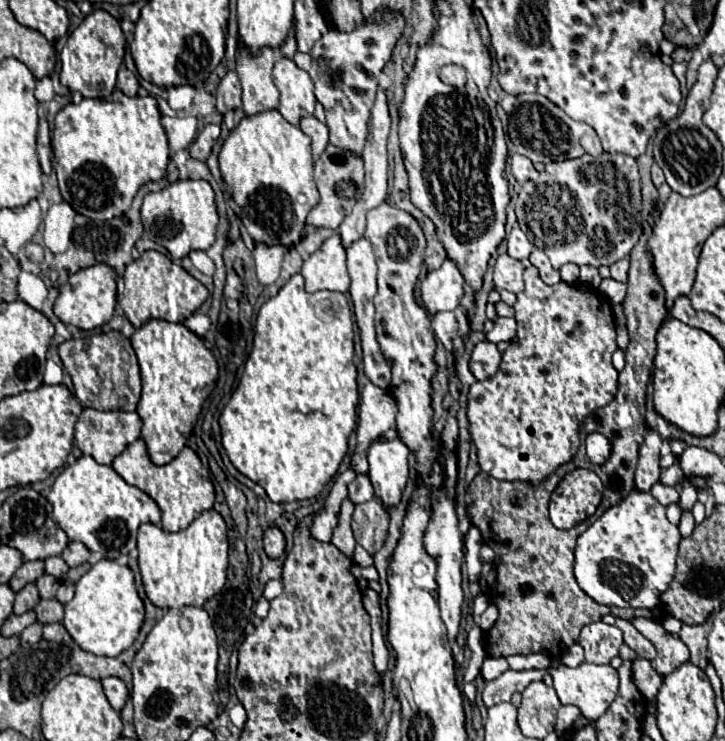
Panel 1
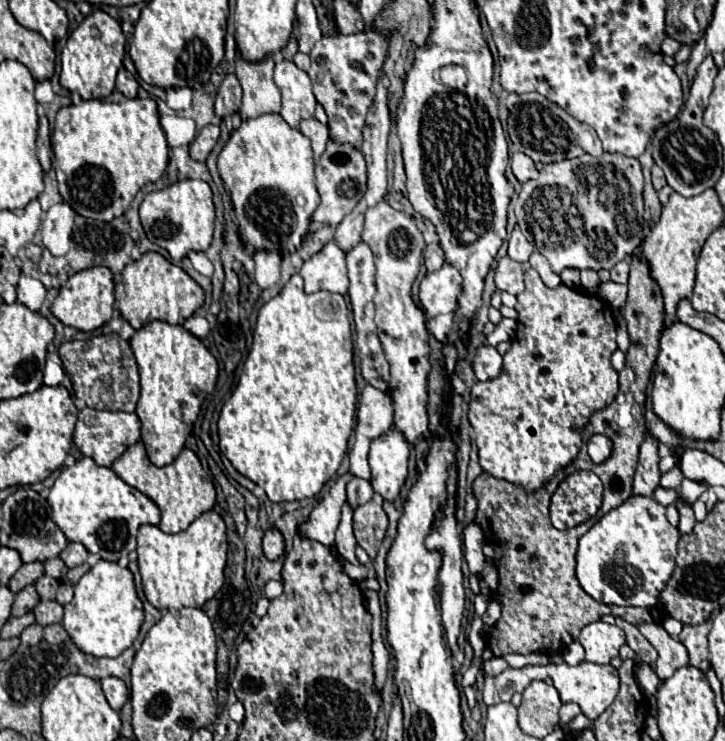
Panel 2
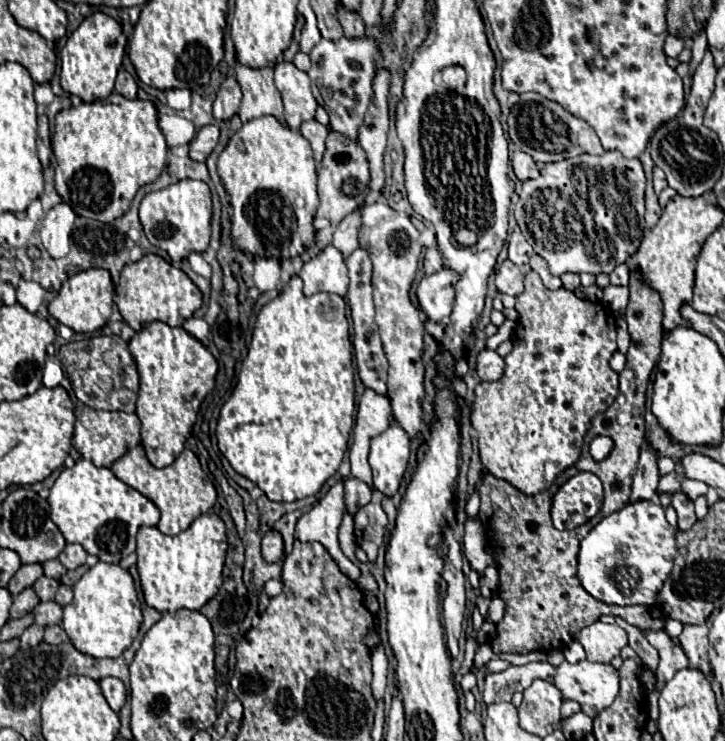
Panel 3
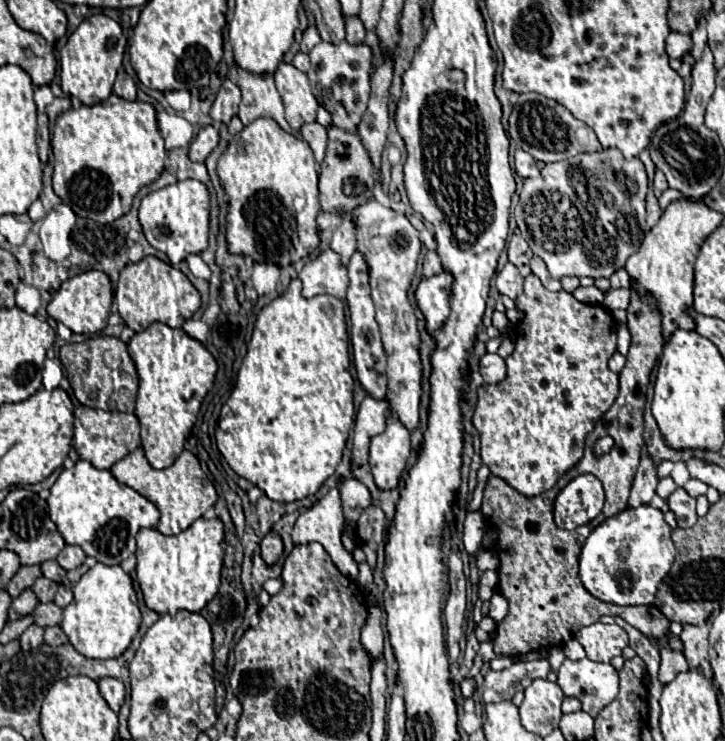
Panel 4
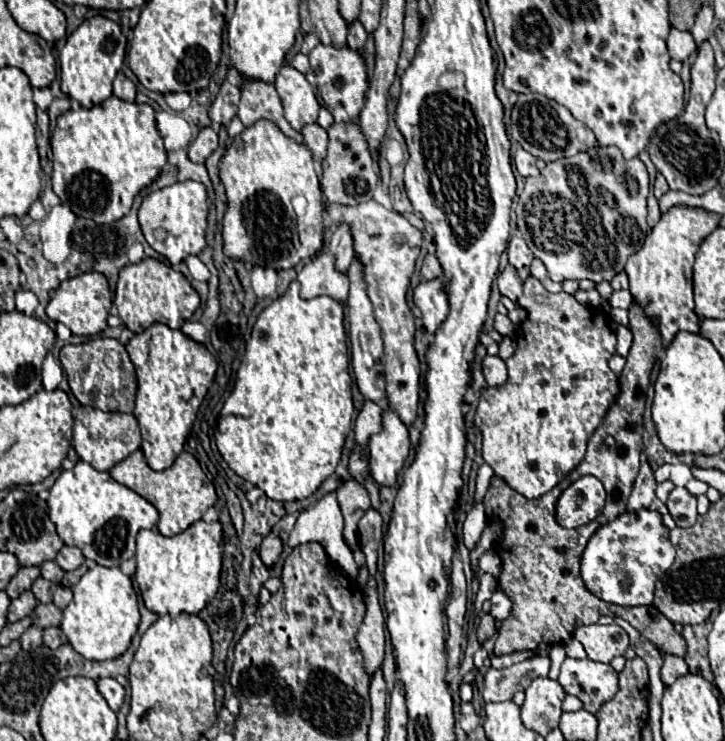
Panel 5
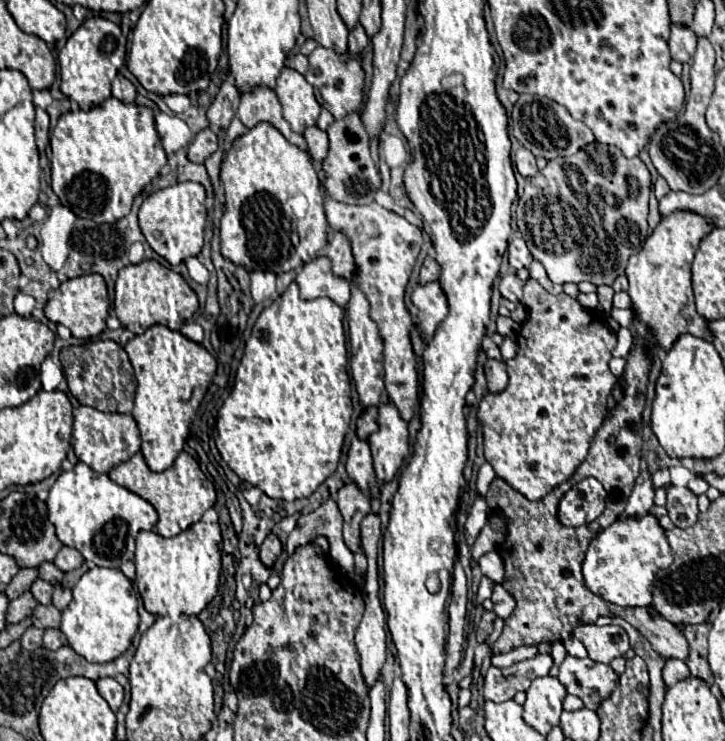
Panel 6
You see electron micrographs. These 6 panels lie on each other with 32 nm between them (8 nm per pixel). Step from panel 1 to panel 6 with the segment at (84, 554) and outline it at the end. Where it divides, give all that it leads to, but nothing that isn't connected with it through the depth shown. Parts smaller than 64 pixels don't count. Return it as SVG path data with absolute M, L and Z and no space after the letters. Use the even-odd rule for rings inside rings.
M62 546L62 550L54 558L56 568L62 570L62 572L70 572L70 570L78 568L82 562L84 562L82 554L78 550L74 550L74 548L68 548L68 546Z

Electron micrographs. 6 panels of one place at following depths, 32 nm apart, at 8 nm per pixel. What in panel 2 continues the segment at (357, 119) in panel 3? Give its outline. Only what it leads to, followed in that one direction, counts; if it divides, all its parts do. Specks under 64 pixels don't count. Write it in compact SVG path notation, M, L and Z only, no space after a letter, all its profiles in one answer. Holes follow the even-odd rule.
M362 32L362 34L350 34L350 36L336 36L318 40L312 48L312 68L308 70L308 76L312 78L312 88L318 104L324 106L328 114L328 128L330 136L336 142L350 142L356 148L362 144L362 128L366 112L374 100L376 92L376 80L382 70L382 62L386 58L388 40L380 34Z

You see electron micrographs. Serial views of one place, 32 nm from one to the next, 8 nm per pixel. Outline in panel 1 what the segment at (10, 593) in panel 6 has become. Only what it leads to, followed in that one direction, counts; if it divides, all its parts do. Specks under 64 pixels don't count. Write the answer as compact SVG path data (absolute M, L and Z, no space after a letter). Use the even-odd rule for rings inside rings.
M34 560L34 562L24 562L12 576L10 580L10 588L14 592L18 592L20 588L24 588L30 582L36 582L40 576L44 574L44 562L42 560Z

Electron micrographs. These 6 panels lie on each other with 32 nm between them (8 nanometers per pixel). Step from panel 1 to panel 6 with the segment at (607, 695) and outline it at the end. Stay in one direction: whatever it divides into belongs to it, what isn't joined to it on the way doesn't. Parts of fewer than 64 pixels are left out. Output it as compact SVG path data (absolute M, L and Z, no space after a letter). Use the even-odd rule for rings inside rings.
M566 656L560 664L558 680L566 686L568 694L582 698L586 708L596 710L600 700L604 700L616 686L618 674L600 662L590 658L574 658Z

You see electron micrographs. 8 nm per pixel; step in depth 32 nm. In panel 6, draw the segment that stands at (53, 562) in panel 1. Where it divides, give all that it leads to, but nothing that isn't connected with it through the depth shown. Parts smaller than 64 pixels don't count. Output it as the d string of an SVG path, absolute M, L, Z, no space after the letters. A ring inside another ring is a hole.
M44 562L44 564L40 564L38 566L38 576L42 578L42 580L48 580L50 584L60 584L62 582L62 572L52 564L52 562Z

